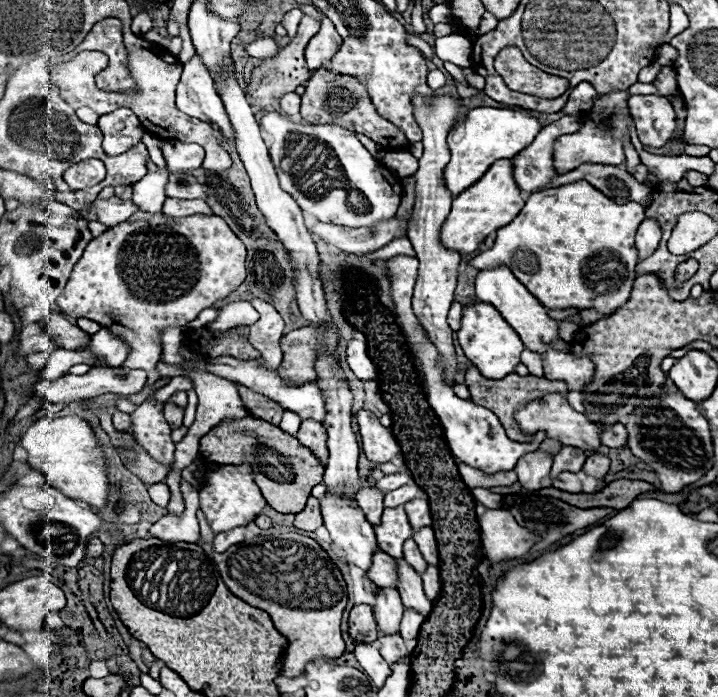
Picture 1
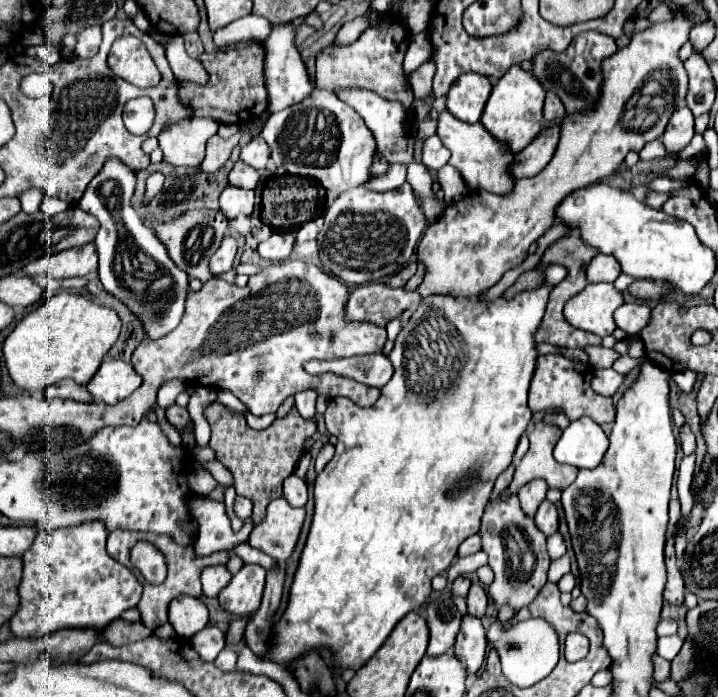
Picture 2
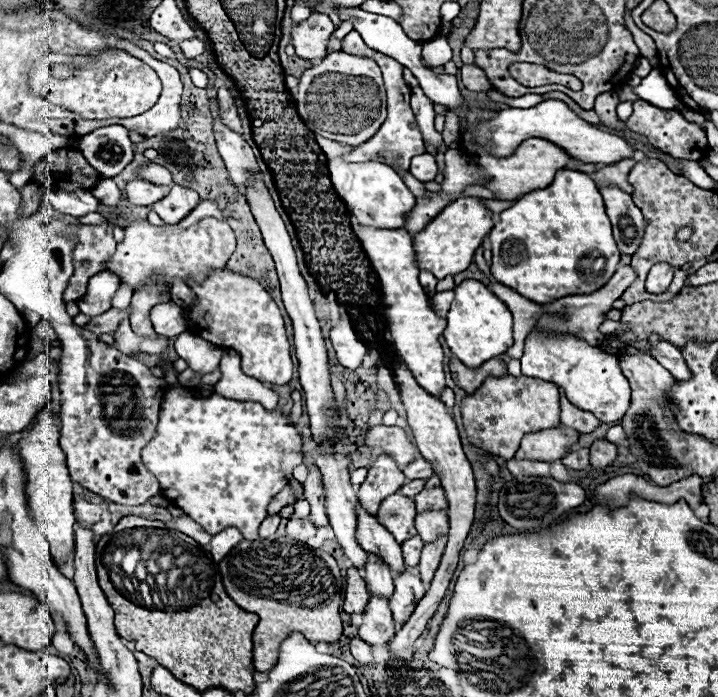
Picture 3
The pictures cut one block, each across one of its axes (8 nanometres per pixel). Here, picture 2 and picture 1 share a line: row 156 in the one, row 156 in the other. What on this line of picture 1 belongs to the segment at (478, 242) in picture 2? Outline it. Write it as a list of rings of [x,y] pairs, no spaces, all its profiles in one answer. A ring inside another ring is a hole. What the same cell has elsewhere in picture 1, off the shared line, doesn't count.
[[[616,92],[616,94],[598,94],[594,100],[594,108],[582,116],[582,128],[576,134],[564,134],[556,138],[554,142],[554,168],[558,174],[564,174],[568,170],[574,170],[583,163],[610,164],[620,166],[626,162],[622,142],[630,140],[628,136],[628,114],[624,112],[628,92]]]

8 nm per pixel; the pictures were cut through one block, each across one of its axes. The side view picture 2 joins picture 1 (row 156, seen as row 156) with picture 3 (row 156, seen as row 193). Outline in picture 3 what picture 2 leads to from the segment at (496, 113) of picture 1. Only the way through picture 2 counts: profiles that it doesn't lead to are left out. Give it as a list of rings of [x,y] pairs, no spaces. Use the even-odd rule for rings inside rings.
[[[544,100],[532,108],[506,108],[500,110],[494,118],[484,120],[476,128],[470,130],[472,144],[482,146],[488,154],[496,158],[506,158],[514,154],[514,150],[528,138],[544,138],[556,142],[560,148],[568,150],[572,158],[578,158],[586,164],[616,164],[624,158],[632,158],[634,150],[620,136],[602,132],[594,128],[590,122],[578,118],[564,102],[560,100]]]

